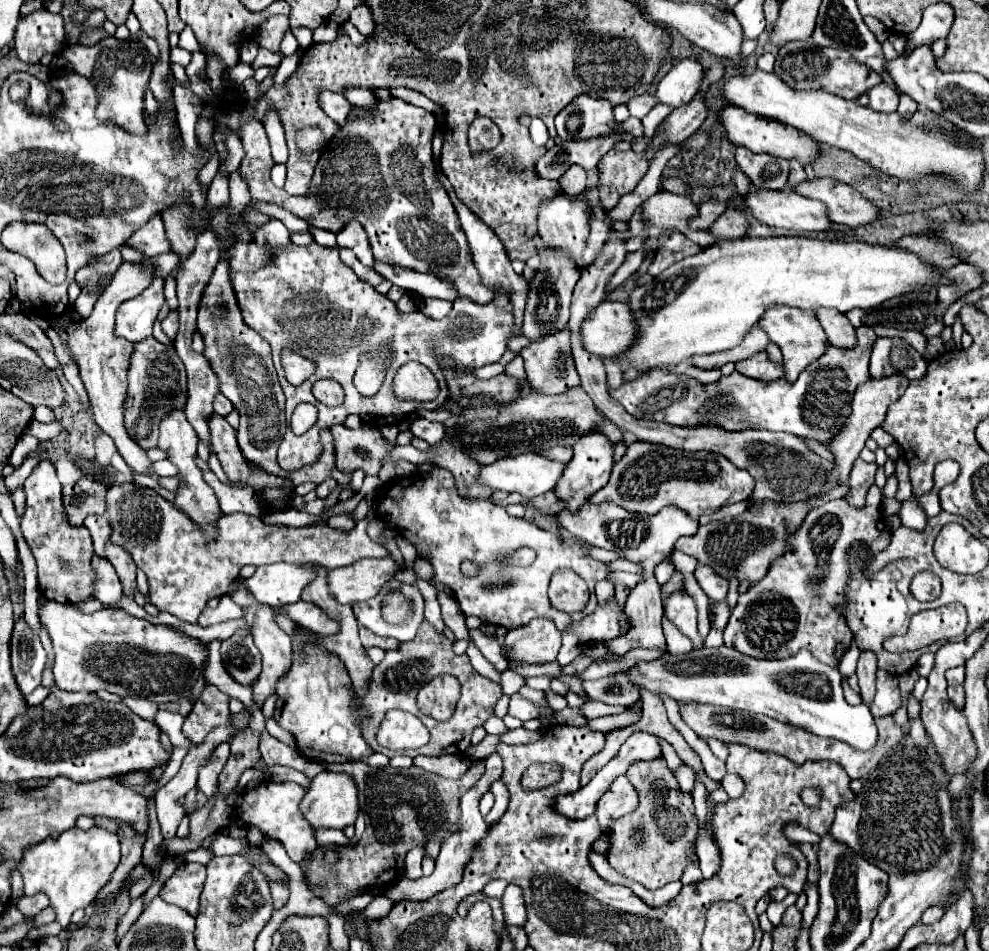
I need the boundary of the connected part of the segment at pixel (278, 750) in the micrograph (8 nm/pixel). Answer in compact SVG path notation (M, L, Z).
M264 734L262 742L260 742L260 750L262 750L262 758L266 762L266 766L272 764L288 764L300 772L304 772L306 776L316 776L320 770L326 770L326 762L320 760L310 760L306 756L302 756L296 748L290 748L278 740L274 740L270 734Z

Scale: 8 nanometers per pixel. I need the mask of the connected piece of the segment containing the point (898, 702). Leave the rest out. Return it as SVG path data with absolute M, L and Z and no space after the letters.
M878 670L876 678L876 698L870 706L872 716L888 716L894 714L902 706L902 694L898 688L898 678L888 674L886 670Z

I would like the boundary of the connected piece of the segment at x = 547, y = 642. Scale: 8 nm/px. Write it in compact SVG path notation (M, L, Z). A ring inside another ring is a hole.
M534 618L530 624L506 634L504 656L510 662L542 664L556 660L560 650L560 630L552 620Z

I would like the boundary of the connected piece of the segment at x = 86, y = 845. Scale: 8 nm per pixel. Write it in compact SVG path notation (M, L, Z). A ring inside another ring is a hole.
M70 828L58 838L46 838L38 844L24 848L22 860L18 862L18 872L24 880L24 896L34 896L38 892L50 898L50 906L56 910L58 924L66 928L70 916L78 908L86 908L98 896L98 892L110 882L116 866L120 864L120 840L114 832L104 828Z

